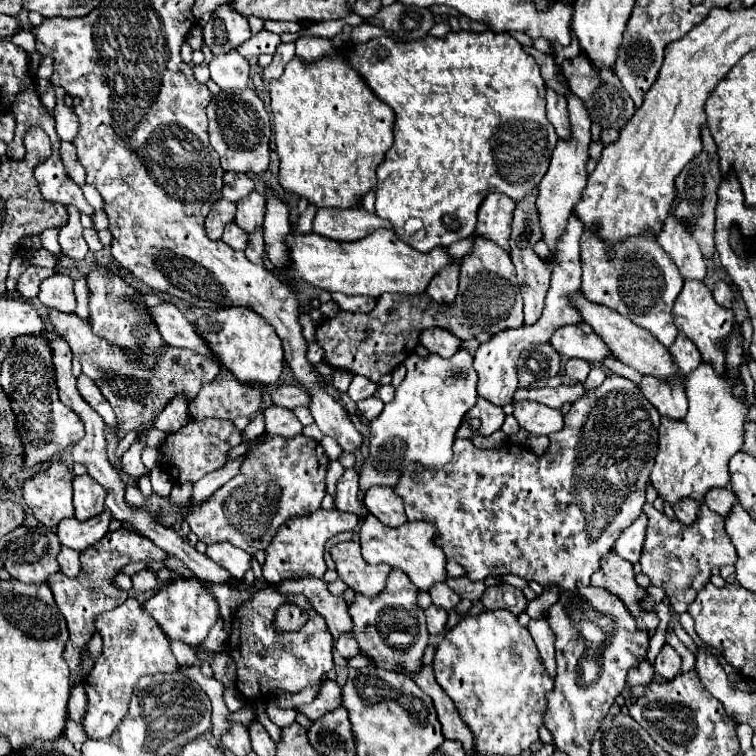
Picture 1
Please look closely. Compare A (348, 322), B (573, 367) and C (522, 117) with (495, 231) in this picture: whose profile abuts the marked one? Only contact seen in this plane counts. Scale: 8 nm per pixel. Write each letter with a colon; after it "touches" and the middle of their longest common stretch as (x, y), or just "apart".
A: touches (493, 242)
B: apart
C: touches (484, 200)

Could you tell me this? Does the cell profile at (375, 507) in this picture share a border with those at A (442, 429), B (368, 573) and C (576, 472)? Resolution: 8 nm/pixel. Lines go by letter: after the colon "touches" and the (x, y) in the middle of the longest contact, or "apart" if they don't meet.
A: touches (378, 485)
B: apart
C: touches (403, 503)

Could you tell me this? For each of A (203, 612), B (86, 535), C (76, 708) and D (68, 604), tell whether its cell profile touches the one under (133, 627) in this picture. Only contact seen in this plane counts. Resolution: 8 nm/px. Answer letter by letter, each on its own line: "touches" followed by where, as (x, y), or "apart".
A: touches (156, 623)
B: apart
C: touches (86, 702)
D: touches (104, 612)

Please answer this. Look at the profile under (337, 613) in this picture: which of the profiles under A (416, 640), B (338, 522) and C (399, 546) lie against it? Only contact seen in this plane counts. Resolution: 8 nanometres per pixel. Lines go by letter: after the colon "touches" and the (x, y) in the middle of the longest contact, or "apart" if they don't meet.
A: touches (350, 618)
B: touches (299, 578)
C: apart

